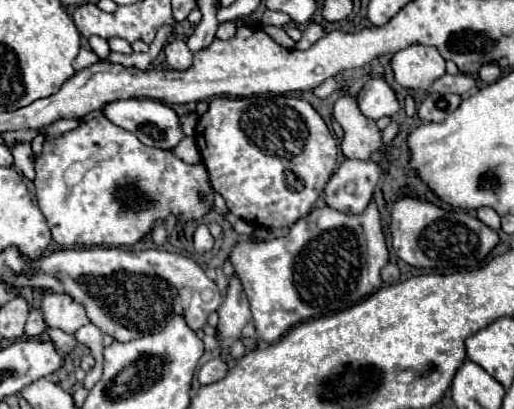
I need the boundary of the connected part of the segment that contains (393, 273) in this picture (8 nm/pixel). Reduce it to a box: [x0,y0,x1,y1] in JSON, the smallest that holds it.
[381,263,399,285]

